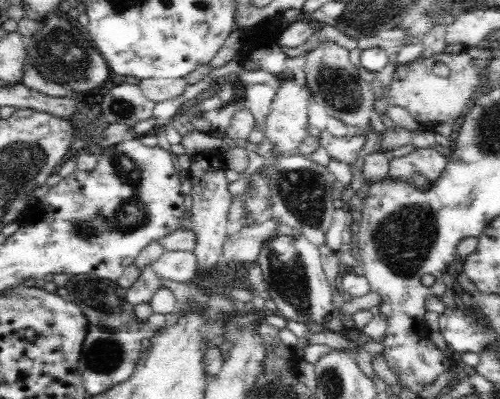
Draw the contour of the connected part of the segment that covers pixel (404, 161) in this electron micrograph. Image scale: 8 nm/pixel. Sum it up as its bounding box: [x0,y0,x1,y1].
[387,147,449,182]

